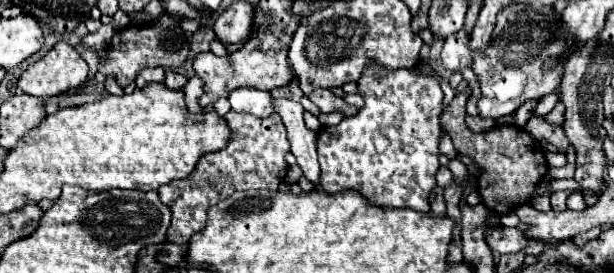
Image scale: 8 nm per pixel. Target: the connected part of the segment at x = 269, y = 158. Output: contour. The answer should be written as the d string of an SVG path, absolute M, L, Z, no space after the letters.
M228 111L224 119L230 127L228 145L222 151L202 155L198 167L186 179L176 179L174 183L158 189L162 203L166 203L166 207L170 207L172 211L172 223L168 227L170 243L188 243L188 239L204 225L210 205L230 197L234 191L266 187L270 191L278 191L288 173L288 163L284 157L286 153L290 153L290 141L278 114L273 113L266 119L258 119L248 113Z

